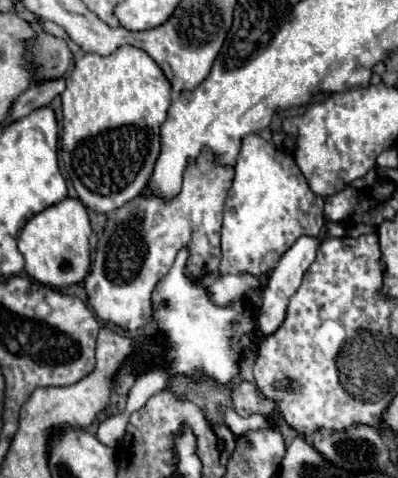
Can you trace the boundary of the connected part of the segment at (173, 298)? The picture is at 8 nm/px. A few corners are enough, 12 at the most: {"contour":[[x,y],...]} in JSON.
{"contour":[[183,274],[153,292],[165,370],[229,384],[261,332]]}

